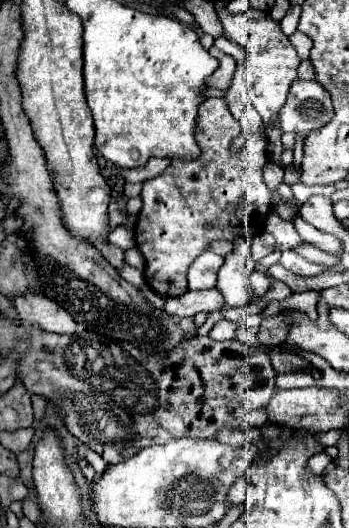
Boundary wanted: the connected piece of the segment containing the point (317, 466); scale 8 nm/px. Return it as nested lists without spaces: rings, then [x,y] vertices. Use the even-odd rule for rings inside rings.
[[[318,453],[318,455],[312,455],[308,461],[306,461],[306,471],[314,473],[314,475],[322,475],[324,469],[332,462],[330,455],[326,453]]]

